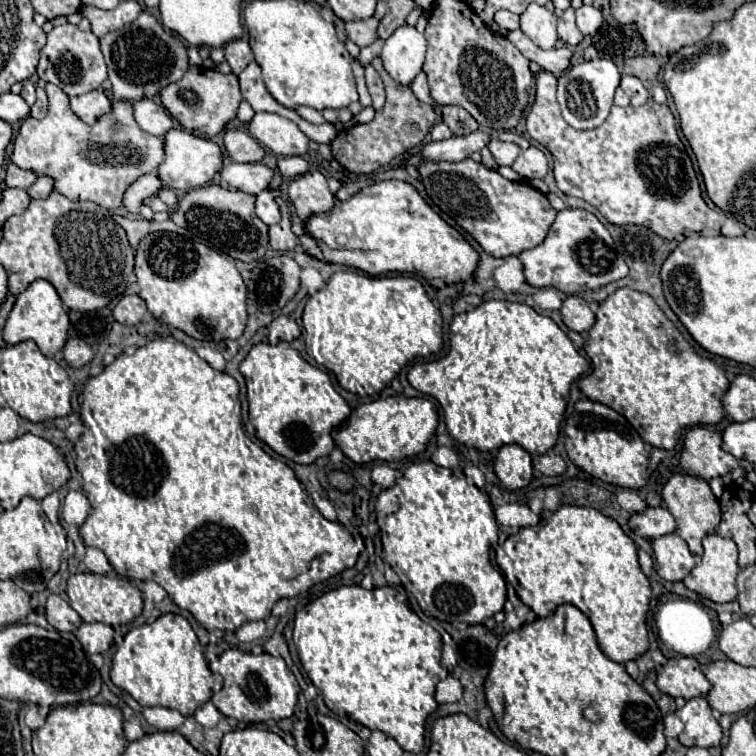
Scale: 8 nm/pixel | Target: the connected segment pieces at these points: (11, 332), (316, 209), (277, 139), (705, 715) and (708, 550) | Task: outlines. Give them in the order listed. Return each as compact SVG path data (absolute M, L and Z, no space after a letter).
M36 279L22 293L18 293L16 303L4 325L4 341L8 345L16 345L20 341L32 339L46 357L54 357L66 343L68 327L70 327L68 313L64 311L64 305L62 305L56 289L48 281Z
M316 169L294 177L288 183L288 197L302 221L314 213L324 213L334 207L334 195L328 189L326 177Z
M256 113L248 131L274 155L302 157L308 151L310 139L298 129L296 123L286 117L278 117L274 113Z
M694 697L686 701L682 709L676 711L684 723L684 731L678 735L680 743L686 747L718 747L722 739L722 727L714 719L712 709L706 707L704 697Z
M710 533L702 545L704 553L700 563L694 567L694 571L688 573L688 577L684 577L684 585L714 603L734 601L738 595L736 575L740 571L736 563L736 543Z

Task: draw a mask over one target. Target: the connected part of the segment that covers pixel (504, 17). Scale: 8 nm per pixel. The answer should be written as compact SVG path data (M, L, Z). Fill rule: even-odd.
M502 9L502 11L496 11L496 15L494 15L494 21L502 27L502 29L508 29L508 31L512 31L512 29L518 29L518 15L516 13L510 13L510 11L506 11L506 9Z

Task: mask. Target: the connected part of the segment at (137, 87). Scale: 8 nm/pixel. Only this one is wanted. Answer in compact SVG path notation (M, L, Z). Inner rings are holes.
M142 11L130 25L112 31L100 39L102 53L108 65L108 79L112 83L112 95L124 101L140 101L142 97L156 99L164 85L178 81L188 69L188 55L184 41L166 31L158 17L150 11Z

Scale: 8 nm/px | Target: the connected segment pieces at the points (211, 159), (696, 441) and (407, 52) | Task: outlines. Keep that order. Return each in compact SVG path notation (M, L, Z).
M170 129L164 135L164 153L166 155L158 167L158 177L164 185L178 191L190 191L194 187L204 187L212 183L222 165L222 151L214 141L188 133L184 129Z
M692 427L684 437L680 465L688 475L710 481L712 477L728 475L740 463L722 449L720 433L706 427Z
M400 25L384 43L382 63L388 75L402 83L410 85L412 77L420 73L426 55L426 39L412 25Z

